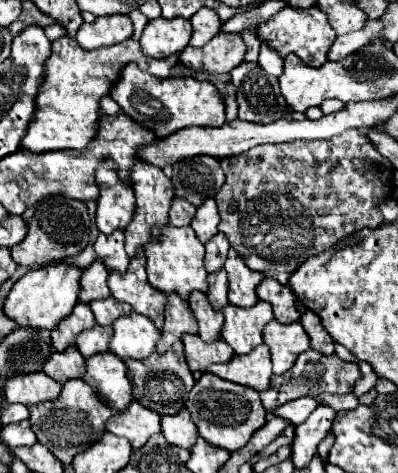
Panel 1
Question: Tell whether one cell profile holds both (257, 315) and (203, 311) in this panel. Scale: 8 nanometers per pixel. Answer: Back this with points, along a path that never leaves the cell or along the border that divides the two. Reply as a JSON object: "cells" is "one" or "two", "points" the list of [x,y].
{"cells":"two","points":[[221,339],[220,330],[222,329],[225,320],[222,311]]}

